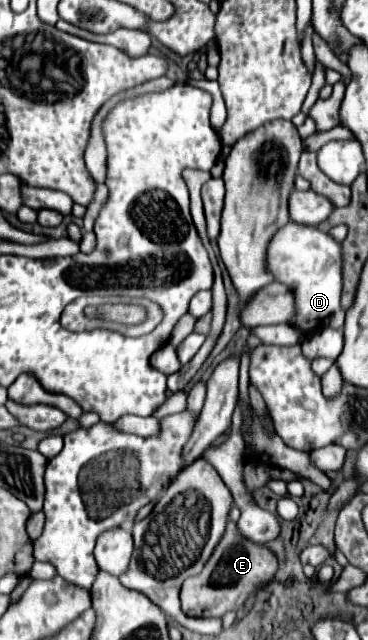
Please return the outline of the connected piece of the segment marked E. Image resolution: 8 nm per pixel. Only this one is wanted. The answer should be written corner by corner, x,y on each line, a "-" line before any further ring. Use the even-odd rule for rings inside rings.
229,521
225,535
213,551
213,557
209,557
205,563
205,569
183,583
181,609
189,617
223,617
229,611
241,609
251,593
257,593
261,587
265,587
273,579
277,567
277,555
271,549
245,539
239,533
237,523

